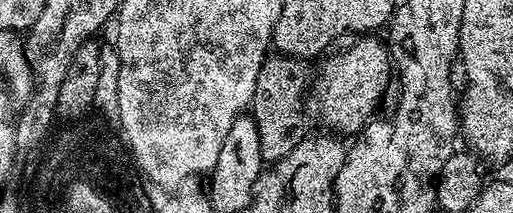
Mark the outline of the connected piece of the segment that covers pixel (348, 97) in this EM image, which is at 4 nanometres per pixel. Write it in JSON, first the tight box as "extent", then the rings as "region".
{"extent":[314,36,394,136],"region":[[[360,36],[353,42],[356,43],[349,50],[333,58],[325,57],[319,63],[320,71],[314,74],[314,94],[316,90],[316,106],[320,109],[320,118],[329,126],[325,126],[329,131],[340,136],[359,135],[373,121],[377,113],[376,105],[383,100],[388,85],[394,82],[392,60],[387,45],[381,39],[379,42],[376,36]]]}

